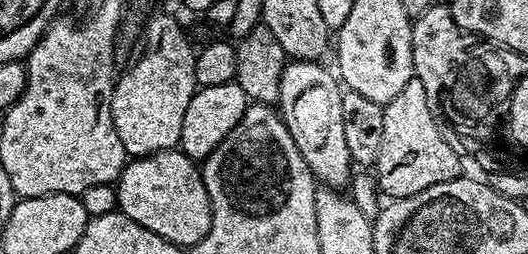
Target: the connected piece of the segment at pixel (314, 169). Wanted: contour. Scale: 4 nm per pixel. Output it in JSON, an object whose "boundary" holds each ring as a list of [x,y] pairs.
{"boundary":[[[291,59],[280,78],[280,94],[276,105],[282,121],[296,142],[296,150],[308,162],[310,173],[319,185],[328,188],[345,189],[350,180],[352,161],[348,154],[348,141],[344,139],[343,89],[333,71],[321,68],[313,60]]]}

